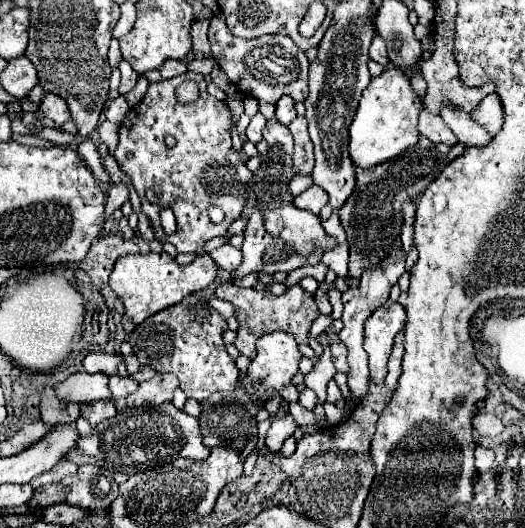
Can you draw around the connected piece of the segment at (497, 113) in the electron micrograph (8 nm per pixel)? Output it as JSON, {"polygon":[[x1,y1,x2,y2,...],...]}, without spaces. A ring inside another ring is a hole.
{"polygon":[[496,93,492,95,486,95,480,105,476,107,476,111,472,113,472,117,482,125,486,127,486,131,490,135,496,135,500,129,502,129,502,123,504,123,504,109,502,109,502,103,500,103,500,97]]}

